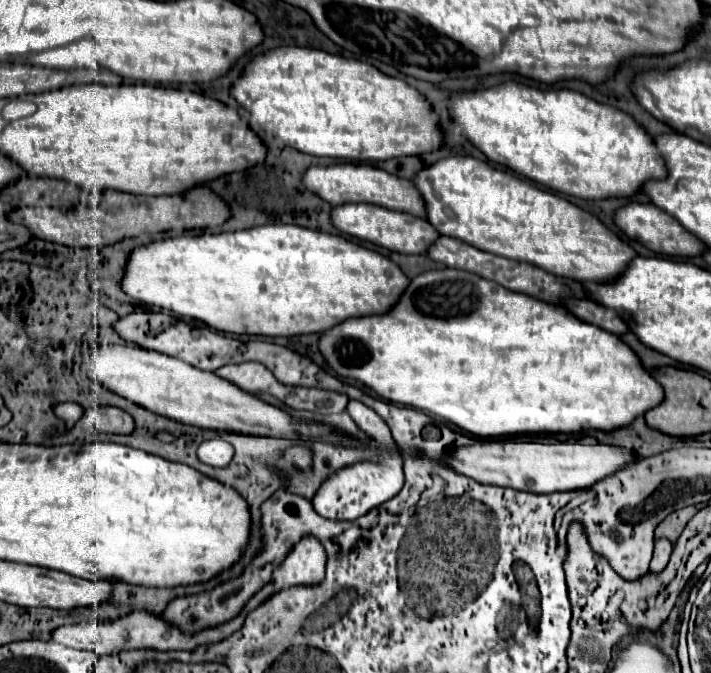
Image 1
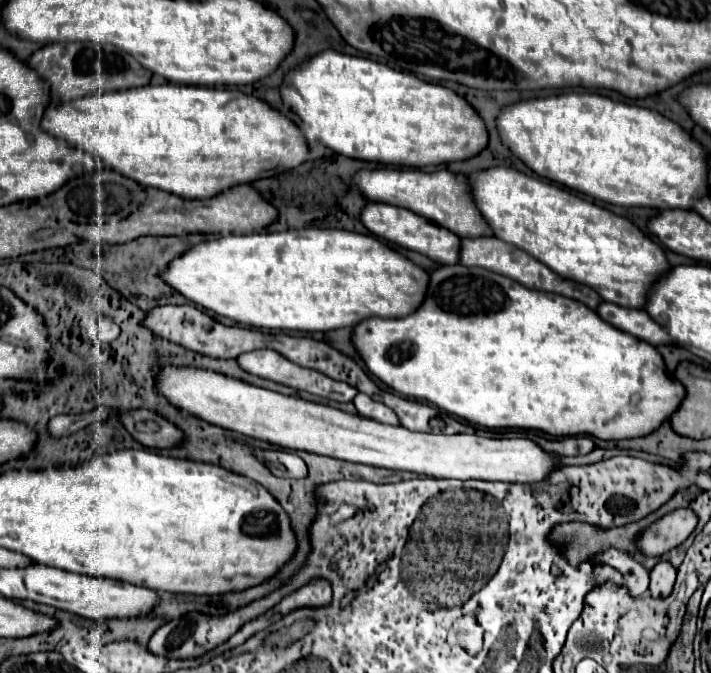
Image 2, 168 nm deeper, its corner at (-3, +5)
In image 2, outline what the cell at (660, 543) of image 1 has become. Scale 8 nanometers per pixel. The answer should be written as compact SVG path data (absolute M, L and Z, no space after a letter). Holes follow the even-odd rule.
M660 561L650 571L650 595L652 597L668 597L672 593L674 581L676 581L676 569L670 563Z

